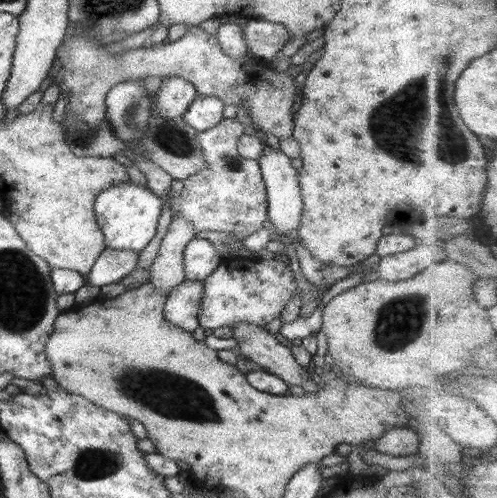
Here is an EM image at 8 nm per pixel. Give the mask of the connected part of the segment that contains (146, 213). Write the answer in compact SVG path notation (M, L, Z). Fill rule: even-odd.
M129 182L107 186L99 190L93 202L93 212L99 230L104 236L104 248L139 252L155 236L157 218L161 212L161 200L147 188Z

